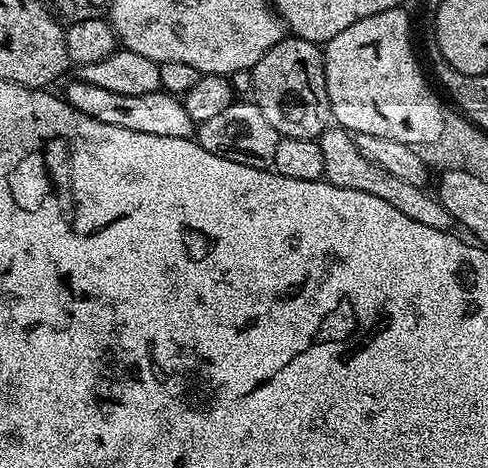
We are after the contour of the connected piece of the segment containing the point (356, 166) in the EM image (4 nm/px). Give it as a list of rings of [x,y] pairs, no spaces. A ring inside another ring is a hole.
[[[340,127],[322,130],[319,140],[323,147],[324,180],[330,181],[335,187],[343,187],[351,191],[367,191],[367,195],[376,195],[378,199],[391,203],[391,207],[403,211],[403,215],[415,219],[415,223],[423,223],[423,227],[435,227],[446,231],[454,228],[453,216],[445,210],[443,203],[438,201],[430,190],[428,193],[428,188],[407,183],[404,179],[383,171],[383,167],[375,167],[375,163],[367,163],[367,159],[359,155],[359,147],[355,147],[353,138],[354,134]]]

